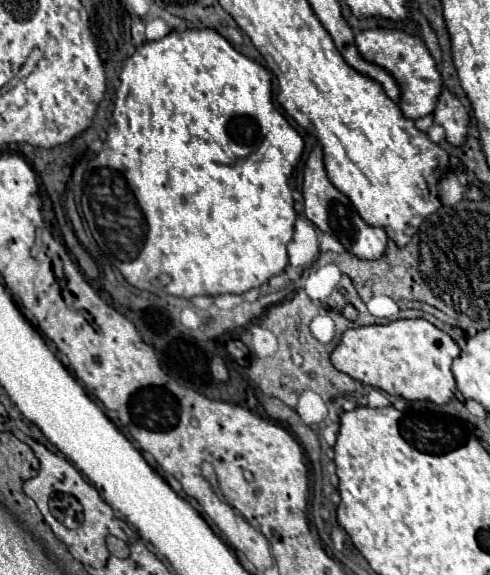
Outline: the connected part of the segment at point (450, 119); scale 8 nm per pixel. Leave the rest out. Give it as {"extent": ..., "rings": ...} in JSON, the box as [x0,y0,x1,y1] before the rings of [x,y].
{"extent":[434,89,468,145],"rings":[[[442,89],[434,109],[434,123],[446,129],[446,139],[452,145],[462,145],[468,135],[468,111],[462,101],[454,97],[448,89]]]}

